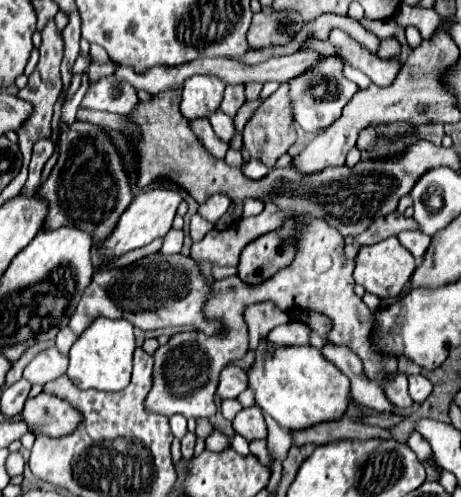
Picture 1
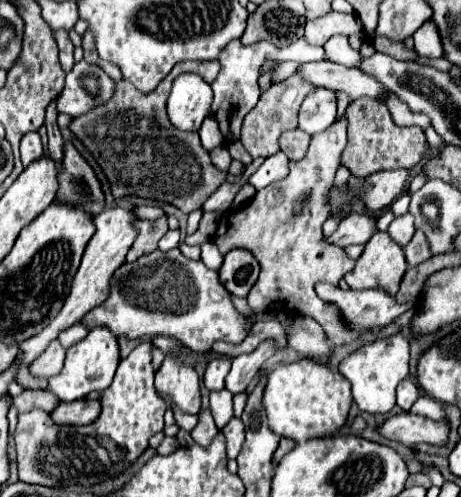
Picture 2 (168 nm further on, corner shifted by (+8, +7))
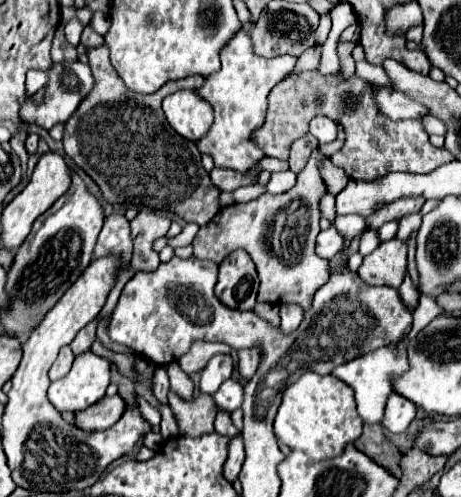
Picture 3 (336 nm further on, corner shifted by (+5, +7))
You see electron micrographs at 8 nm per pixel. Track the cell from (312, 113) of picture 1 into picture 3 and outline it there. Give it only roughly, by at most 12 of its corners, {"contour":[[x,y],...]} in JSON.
{"contour":[[313,117],[309,131],[319,143],[337,137],[335,121],[329,117]]}

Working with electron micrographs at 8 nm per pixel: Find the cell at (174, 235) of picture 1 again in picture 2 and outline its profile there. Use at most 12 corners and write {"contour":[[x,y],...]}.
{"contour":[[168,231],[160,239],[160,251],[180,245],[180,233]]}

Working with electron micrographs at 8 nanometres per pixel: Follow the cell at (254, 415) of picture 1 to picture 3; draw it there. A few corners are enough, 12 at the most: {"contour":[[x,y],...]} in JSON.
{"contour":[[241,433],[231,437],[225,461],[227,481],[235,481],[245,453]]}

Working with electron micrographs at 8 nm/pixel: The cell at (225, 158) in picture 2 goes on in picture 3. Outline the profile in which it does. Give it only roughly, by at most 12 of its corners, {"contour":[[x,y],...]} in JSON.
{"contour":[[235,169],[211,171],[211,181],[223,191],[253,183],[253,175]]}

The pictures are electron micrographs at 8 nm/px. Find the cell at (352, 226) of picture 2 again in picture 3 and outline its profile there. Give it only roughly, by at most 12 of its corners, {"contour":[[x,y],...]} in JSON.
{"contour":[[335,227],[317,235],[317,255],[333,259],[345,237]]}

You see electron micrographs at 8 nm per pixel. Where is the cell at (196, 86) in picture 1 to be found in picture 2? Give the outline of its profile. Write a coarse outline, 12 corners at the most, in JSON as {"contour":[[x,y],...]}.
{"contour":[[180,75],[168,117],[180,131],[198,131],[210,115],[212,87]]}

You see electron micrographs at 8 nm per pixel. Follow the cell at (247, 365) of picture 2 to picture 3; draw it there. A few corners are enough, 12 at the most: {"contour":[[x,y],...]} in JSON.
{"contour":[[233,377],[213,393],[217,409],[231,413],[243,403],[245,385]]}

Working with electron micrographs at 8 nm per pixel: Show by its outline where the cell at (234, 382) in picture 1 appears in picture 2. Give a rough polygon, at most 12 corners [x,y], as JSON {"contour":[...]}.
{"contour":[[214,359],[204,373],[208,391],[224,389],[230,371],[228,359]]}

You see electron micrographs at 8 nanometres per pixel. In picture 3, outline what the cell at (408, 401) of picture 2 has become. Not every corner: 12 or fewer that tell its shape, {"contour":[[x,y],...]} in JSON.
{"contour":[[391,393],[381,423],[401,433],[417,415],[413,401]]}

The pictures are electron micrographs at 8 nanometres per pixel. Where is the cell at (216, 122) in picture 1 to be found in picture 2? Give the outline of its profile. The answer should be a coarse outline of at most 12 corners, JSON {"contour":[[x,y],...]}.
{"contour":[[208,117],[200,127],[202,147],[212,151],[218,147],[220,131],[216,121]]}

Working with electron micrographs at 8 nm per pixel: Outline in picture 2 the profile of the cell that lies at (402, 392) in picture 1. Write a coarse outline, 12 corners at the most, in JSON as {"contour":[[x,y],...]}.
{"contour":[[398,333],[360,347],[338,371],[358,409],[396,405],[410,375],[410,343]]}

